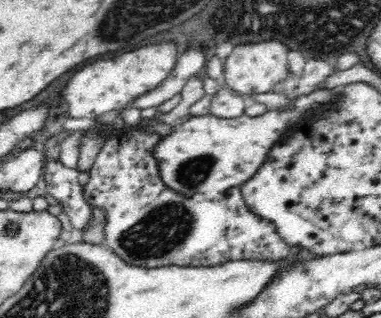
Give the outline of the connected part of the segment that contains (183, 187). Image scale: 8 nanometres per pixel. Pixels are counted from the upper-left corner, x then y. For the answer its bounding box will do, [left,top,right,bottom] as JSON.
[155,88,340,198]

